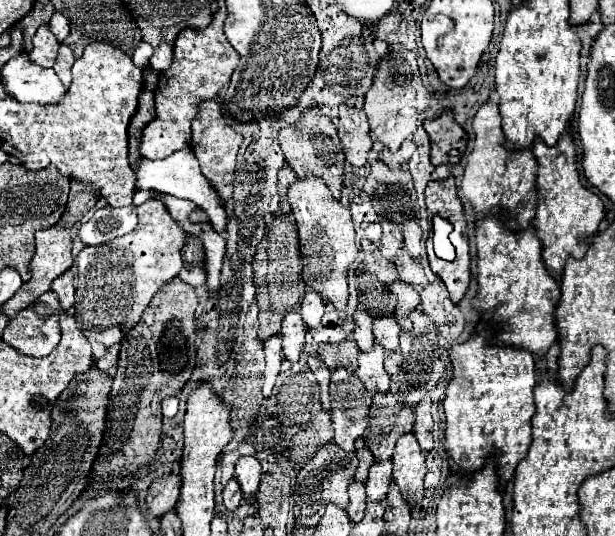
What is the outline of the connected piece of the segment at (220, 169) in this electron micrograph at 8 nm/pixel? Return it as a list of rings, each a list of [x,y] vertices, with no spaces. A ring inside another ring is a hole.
[[[219,97],[209,99],[205,103],[201,103],[195,119],[193,119],[193,139],[191,139],[191,149],[195,153],[195,157],[201,163],[203,175],[207,177],[207,181],[215,187],[221,203],[227,203],[231,199],[231,191],[233,191],[233,171],[237,165],[237,151],[241,147],[243,135],[239,131],[235,131],[223,117],[221,113],[221,105],[219,105]]]

